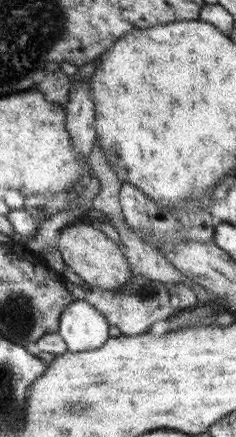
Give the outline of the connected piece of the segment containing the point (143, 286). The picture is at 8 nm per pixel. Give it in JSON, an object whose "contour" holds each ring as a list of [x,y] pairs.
{"contour":[[[143,275],[133,276],[130,286],[118,292],[101,288],[85,290],[65,277],[63,277],[63,282],[66,291],[69,291],[75,300],[86,301],[89,305],[95,307],[97,311],[105,316],[110,325],[118,327],[122,335],[125,336],[145,334],[155,321],[163,321],[163,319],[167,319],[176,312],[171,306],[171,286],[160,281],[147,279]]]}

